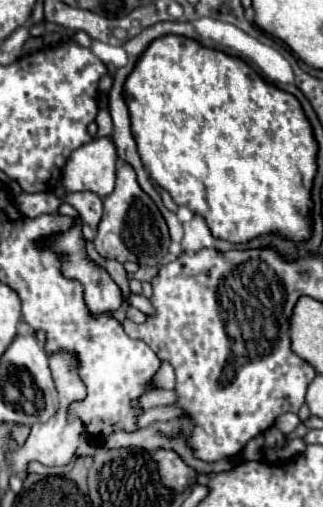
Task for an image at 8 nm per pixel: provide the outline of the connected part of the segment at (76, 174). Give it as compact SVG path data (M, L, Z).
M101 137L73 151L63 169L63 187L71 193L91 191L107 197L115 187L115 145Z

